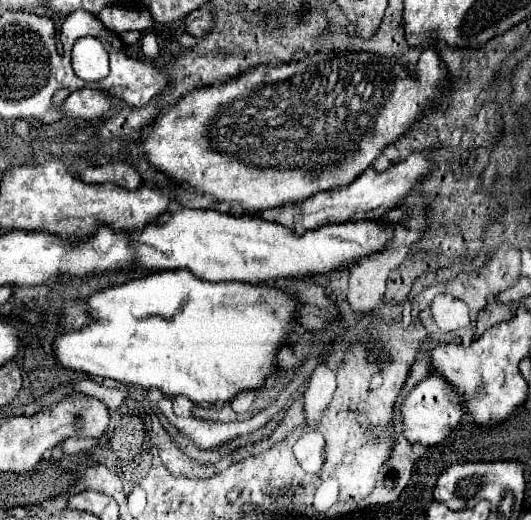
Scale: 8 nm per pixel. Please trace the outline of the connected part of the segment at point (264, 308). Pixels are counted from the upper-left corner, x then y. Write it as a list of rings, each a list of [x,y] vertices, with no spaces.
[[[183,269],[183,271],[151,273],[151,275],[145,275],[145,277],[129,279],[123,285],[101,289],[101,291],[93,293],[91,297],[87,297],[85,305],[87,305],[87,323],[81,329],[77,329],[77,331],[59,329],[59,335],[51,343],[51,355],[65,369],[83,371],[87,375],[97,375],[97,377],[109,377],[109,379],[115,379],[119,383],[135,385],[135,387],[143,387],[143,389],[157,387],[157,389],[161,389],[169,397],[185,395],[185,397],[189,397],[197,405],[207,405],[207,403],[215,403],[215,401],[229,401],[239,391],[259,389],[265,383],[267,375],[275,371],[275,355],[277,355],[279,347],[285,343],[285,339],[289,335],[289,321],[295,319],[295,305],[297,305],[297,301],[291,295],[287,295],[283,291],[277,291],[273,287],[249,285],[249,283],[209,283],[209,281],[197,279],[195,275],[191,275],[191,273],[187,273]]]

